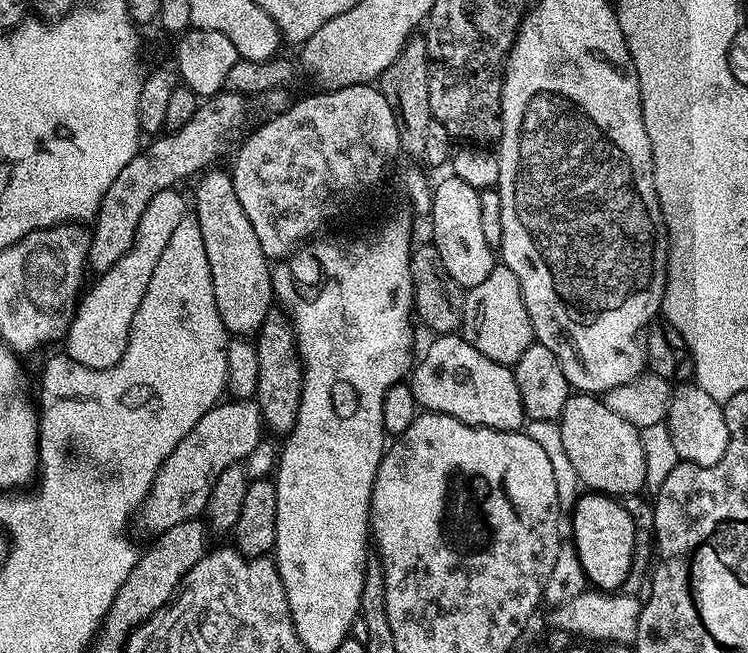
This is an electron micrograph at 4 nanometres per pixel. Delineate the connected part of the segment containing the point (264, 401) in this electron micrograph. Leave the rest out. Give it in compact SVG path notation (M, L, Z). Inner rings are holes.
M270 314L264 319L254 343L258 354L258 382L254 402L260 407L260 417L264 419L267 431L287 434L292 431L298 416L300 405L300 378L302 369L298 363L298 353L294 333L277 314Z

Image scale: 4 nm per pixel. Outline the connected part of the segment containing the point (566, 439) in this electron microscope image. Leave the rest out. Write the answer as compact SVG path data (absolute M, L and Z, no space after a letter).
M592 394L569 395L558 423L562 430L562 447L585 489L625 498L645 487L646 458L643 457L640 429L614 414L614 410L604 405L603 399Z

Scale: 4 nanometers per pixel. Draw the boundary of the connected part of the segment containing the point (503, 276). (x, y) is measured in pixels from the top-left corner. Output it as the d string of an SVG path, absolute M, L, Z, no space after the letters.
M503 262L497 263L478 286L467 289L464 297L464 323L462 335L478 354L486 354L499 364L514 366L522 354L534 343L534 333L518 278Z

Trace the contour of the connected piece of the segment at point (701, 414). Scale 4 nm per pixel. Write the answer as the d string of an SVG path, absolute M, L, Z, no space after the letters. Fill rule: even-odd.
M684 382L673 391L666 423L670 437L673 438L674 449L683 463L705 468L714 466L728 453L728 444L732 439L721 401L710 398L710 394L706 394L699 383Z

